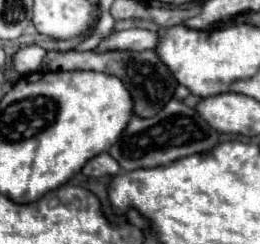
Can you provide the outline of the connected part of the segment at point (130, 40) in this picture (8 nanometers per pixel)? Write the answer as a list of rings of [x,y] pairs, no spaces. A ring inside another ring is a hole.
[[[127,29],[101,39],[95,51],[145,51],[153,49],[153,45],[157,45],[157,33],[145,29]]]

